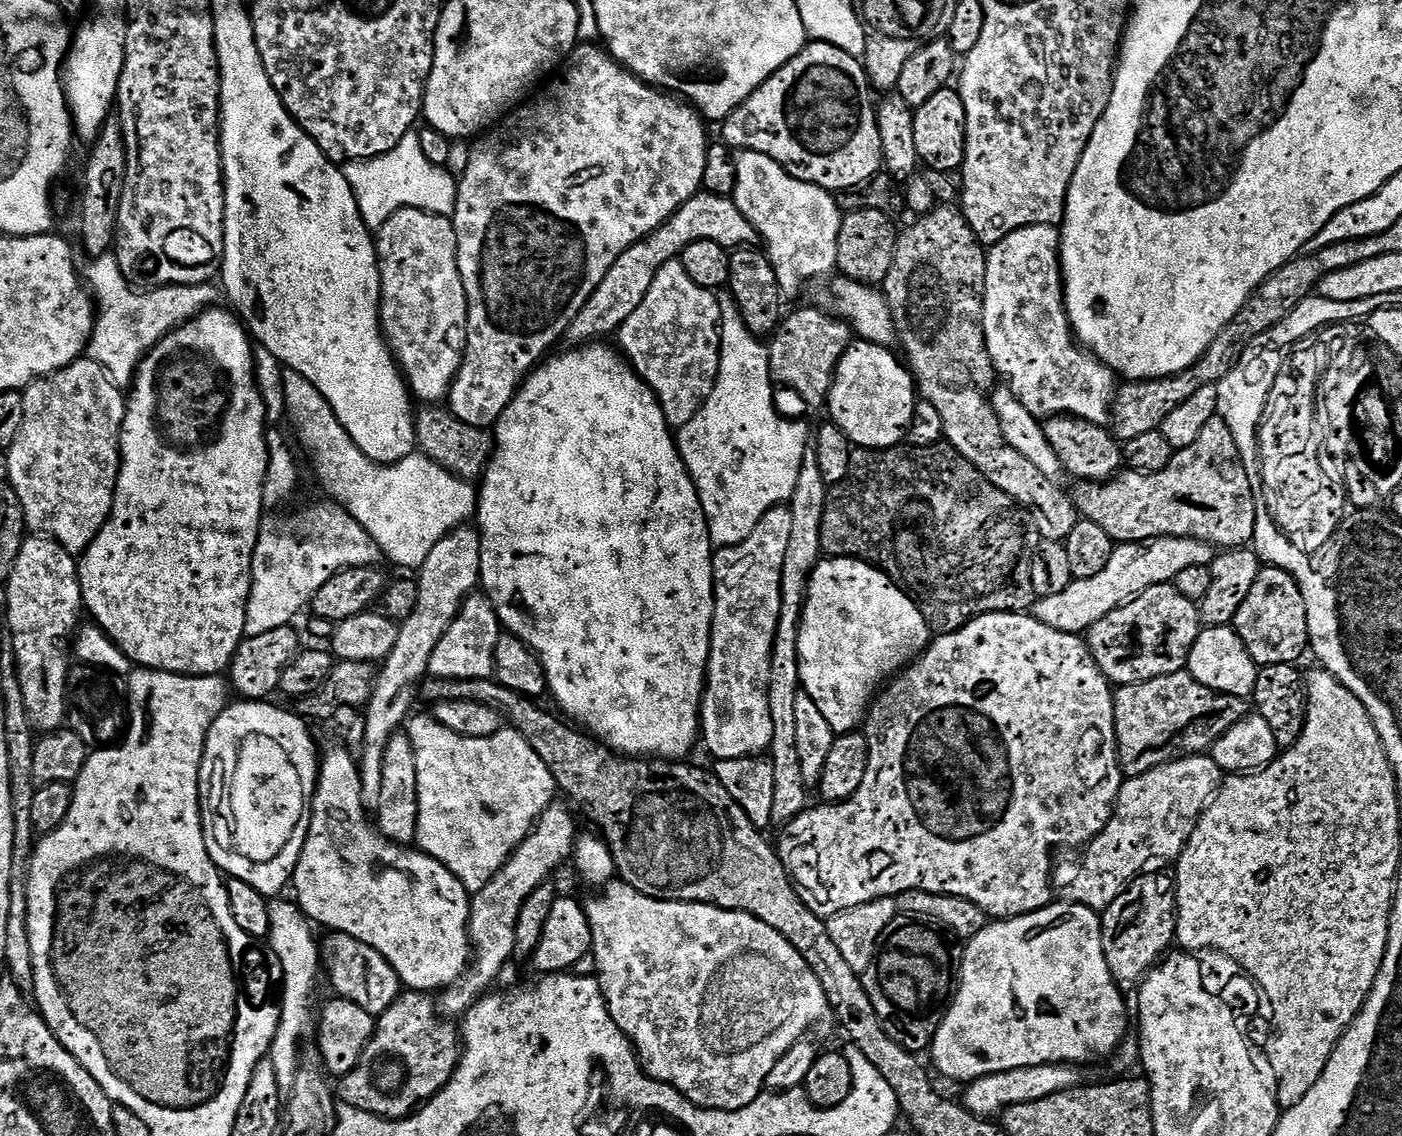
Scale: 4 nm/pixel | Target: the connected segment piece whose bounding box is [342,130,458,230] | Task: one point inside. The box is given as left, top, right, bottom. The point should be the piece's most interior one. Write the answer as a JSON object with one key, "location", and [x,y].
{"location":[405,177]}

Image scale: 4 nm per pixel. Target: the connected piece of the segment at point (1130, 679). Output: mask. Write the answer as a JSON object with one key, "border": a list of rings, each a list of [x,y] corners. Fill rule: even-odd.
{"border":[[[1175,583],[1155,584],[1142,590],[1125,604],[1120,604],[1110,614],[1106,614],[1102,622],[1088,629],[1086,639],[1094,662],[1102,670],[1104,677],[1113,685],[1119,686],[1141,684],[1147,680],[1162,678],[1166,674],[1185,671],[1188,655],[1201,630],[1202,621],[1197,601],[1182,598]]]}

